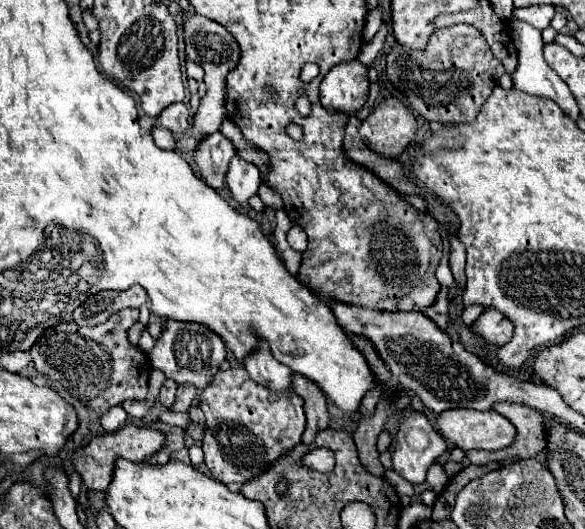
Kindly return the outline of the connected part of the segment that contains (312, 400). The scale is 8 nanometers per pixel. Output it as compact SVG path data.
M295 374L293 390L305 402L303 408L305 408L305 414L307 414L307 428L303 432L303 444L311 444L319 430L329 428L331 418L329 418L327 402L325 402L325 396L319 390L319 386L315 382L299 376L299 374Z

